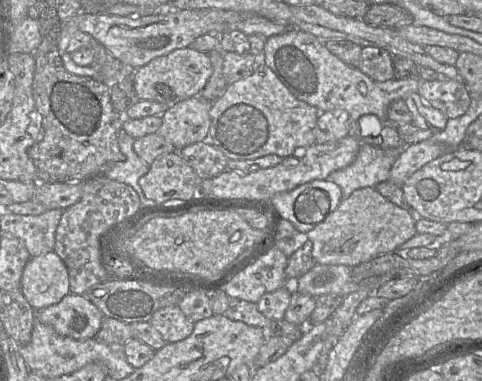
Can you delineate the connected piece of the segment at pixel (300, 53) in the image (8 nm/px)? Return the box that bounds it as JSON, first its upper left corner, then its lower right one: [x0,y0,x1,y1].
[263,28,421,123]

